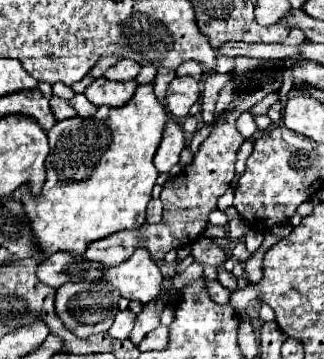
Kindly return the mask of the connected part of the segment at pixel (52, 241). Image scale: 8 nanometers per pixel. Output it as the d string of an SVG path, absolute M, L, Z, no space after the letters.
M139 85L127 105L119 109L99 107L97 115L91 119L63 119L47 133L51 151L45 161L45 189L39 197L33 197L28 185L22 185L19 195L29 219L33 243L45 257L63 251L75 259L81 259L89 243L105 239L123 229L141 227L145 223L145 209L151 201L151 189L159 175L153 165L153 155L159 147L165 123L167 111L165 105L157 101L153 85Z

